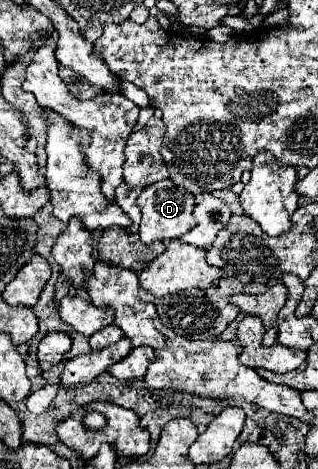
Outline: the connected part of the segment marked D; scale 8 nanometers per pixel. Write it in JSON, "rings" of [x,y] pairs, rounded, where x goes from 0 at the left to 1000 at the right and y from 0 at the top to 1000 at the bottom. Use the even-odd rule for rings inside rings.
{"rings":[[[535,380],[503,384],[503,388],[453,401],[440,422],[434,422],[434,439],[447,448],[447,473],[440,473],[434,499],[440,499],[440,512],[453,520],[478,520],[484,512],[528,516],[528,512],[566,507],[616,482],[616,469],[604,461],[610,439],[616,439],[610,418],[591,414],[572,397],[553,397]]]}

